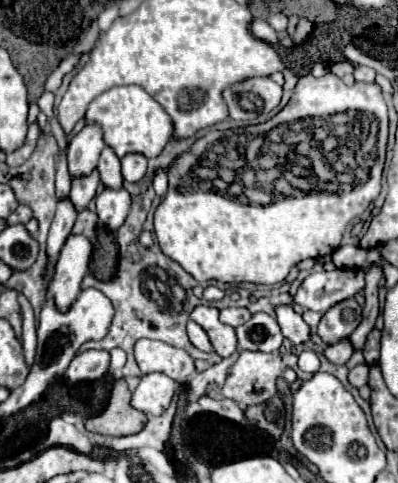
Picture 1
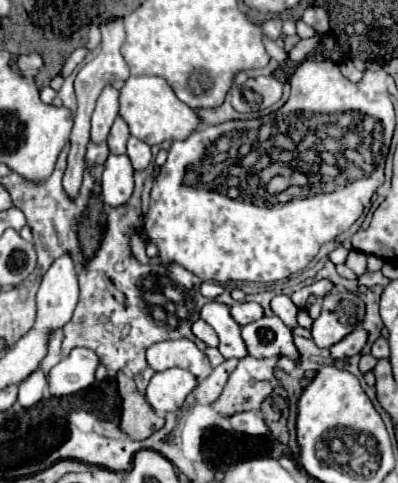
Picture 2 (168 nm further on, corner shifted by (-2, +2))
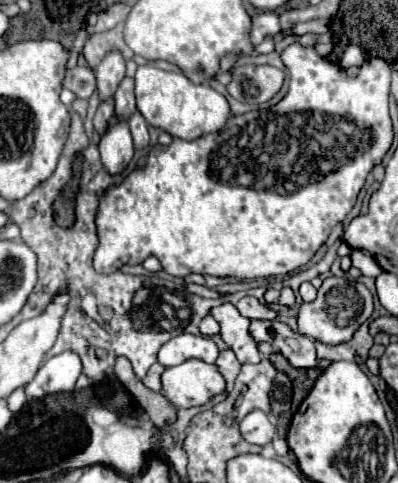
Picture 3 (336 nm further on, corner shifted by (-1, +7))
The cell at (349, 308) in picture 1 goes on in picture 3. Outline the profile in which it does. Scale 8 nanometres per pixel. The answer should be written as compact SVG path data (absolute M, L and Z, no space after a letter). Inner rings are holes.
M329 276L323 280L317 292L317 298L309 304L307 302L301 304L297 314L297 330L303 336L309 336L323 344L337 346L337 344L349 342L371 314L373 314L373 296L365 288L365 284L357 280Z

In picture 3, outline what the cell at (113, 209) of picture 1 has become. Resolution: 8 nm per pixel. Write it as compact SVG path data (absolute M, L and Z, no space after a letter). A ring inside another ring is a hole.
M127 122L113 126L99 142L101 162L109 174L119 174L133 158L133 140Z

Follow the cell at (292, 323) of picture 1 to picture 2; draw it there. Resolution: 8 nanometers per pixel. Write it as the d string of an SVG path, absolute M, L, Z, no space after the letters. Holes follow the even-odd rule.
M276 295L270 305L272 305L274 315L278 315L288 329L294 329L298 325L298 321L296 321L298 307L292 303L292 299L288 295Z

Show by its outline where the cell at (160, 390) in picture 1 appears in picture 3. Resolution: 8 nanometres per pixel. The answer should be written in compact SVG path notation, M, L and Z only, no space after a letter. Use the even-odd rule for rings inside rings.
M195 358L167 368L161 380L161 394L167 396L167 400L171 400L175 408L203 406L225 390L225 376L221 374L221 370L215 364L207 364Z

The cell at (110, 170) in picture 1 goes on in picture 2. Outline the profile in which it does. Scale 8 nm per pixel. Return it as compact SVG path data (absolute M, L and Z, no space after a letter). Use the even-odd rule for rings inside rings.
M116 117L114 125L112 125L112 131L108 135L108 141L106 141L110 155L124 155L128 137L130 137L128 125L124 125L124 121L120 121L120 117Z

